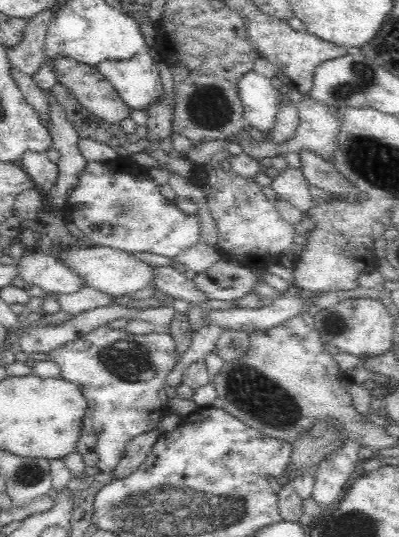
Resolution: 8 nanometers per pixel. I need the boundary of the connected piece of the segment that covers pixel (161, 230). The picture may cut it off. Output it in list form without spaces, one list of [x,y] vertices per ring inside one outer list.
[[[130,156],[116,157],[110,162],[89,162],[75,190],[71,191],[66,201],[69,206],[67,216],[79,228],[80,234],[89,238],[92,245],[107,246],[131,253],[152,252],[174,258],[200,241],[200,222],[197,215],[179,210],[167,197],[161,195],[159,185],[149,177],[147,169],[133,161]]]

